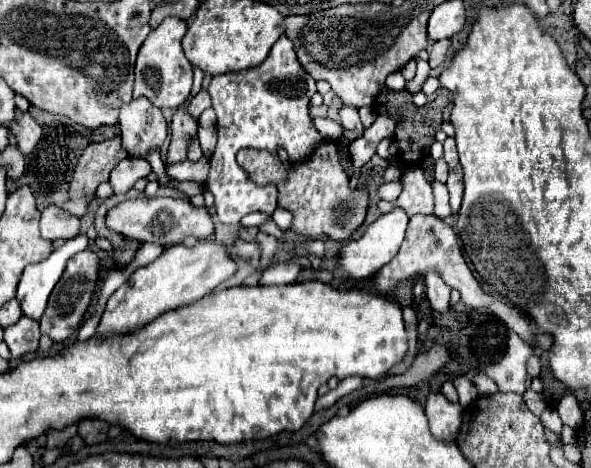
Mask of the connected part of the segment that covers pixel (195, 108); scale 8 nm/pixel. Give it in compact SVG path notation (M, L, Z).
M201 90L201 92L191 100L191 104L189 104L189 114L191 114L193 118L199 118L199 114L201 114L205 108L209 108L209 106L211 106L211 98L209 98L207 90Z

